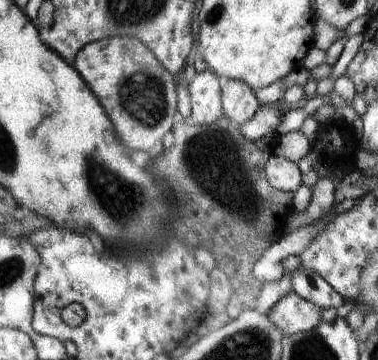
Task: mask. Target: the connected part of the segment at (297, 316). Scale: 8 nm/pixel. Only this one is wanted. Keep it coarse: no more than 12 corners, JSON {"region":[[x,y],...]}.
{"region":[[284,295],[267,313],[282,337],[318,326],[321,307]]}

